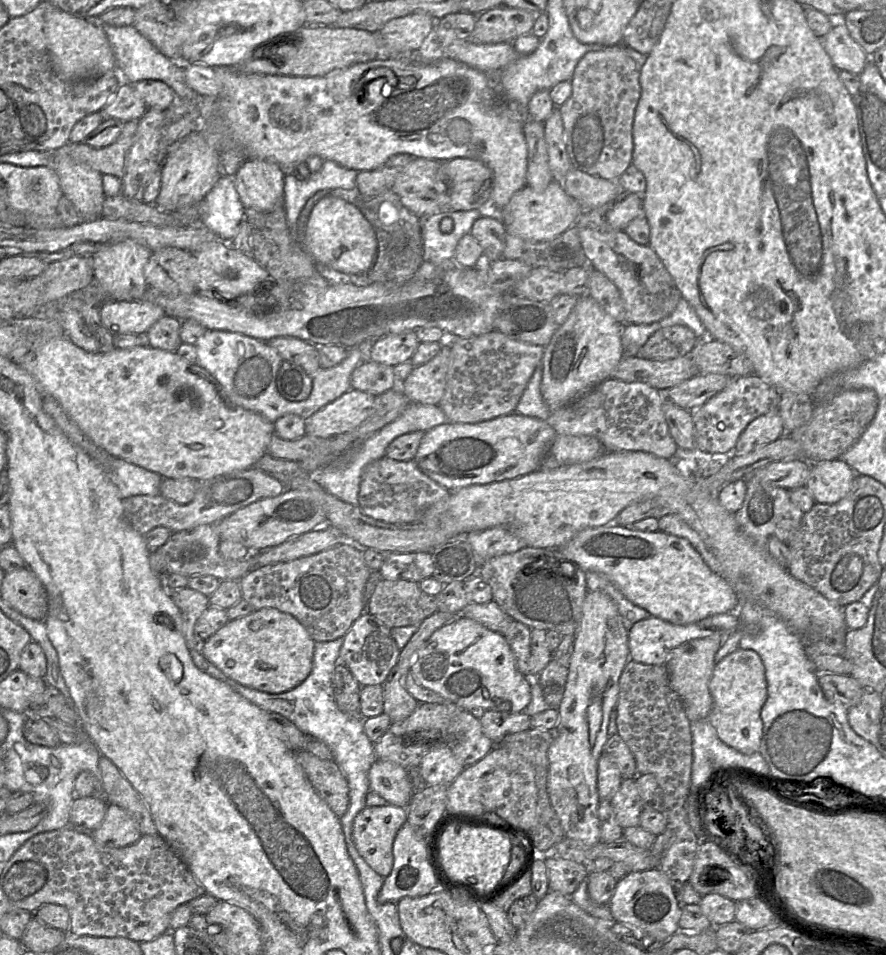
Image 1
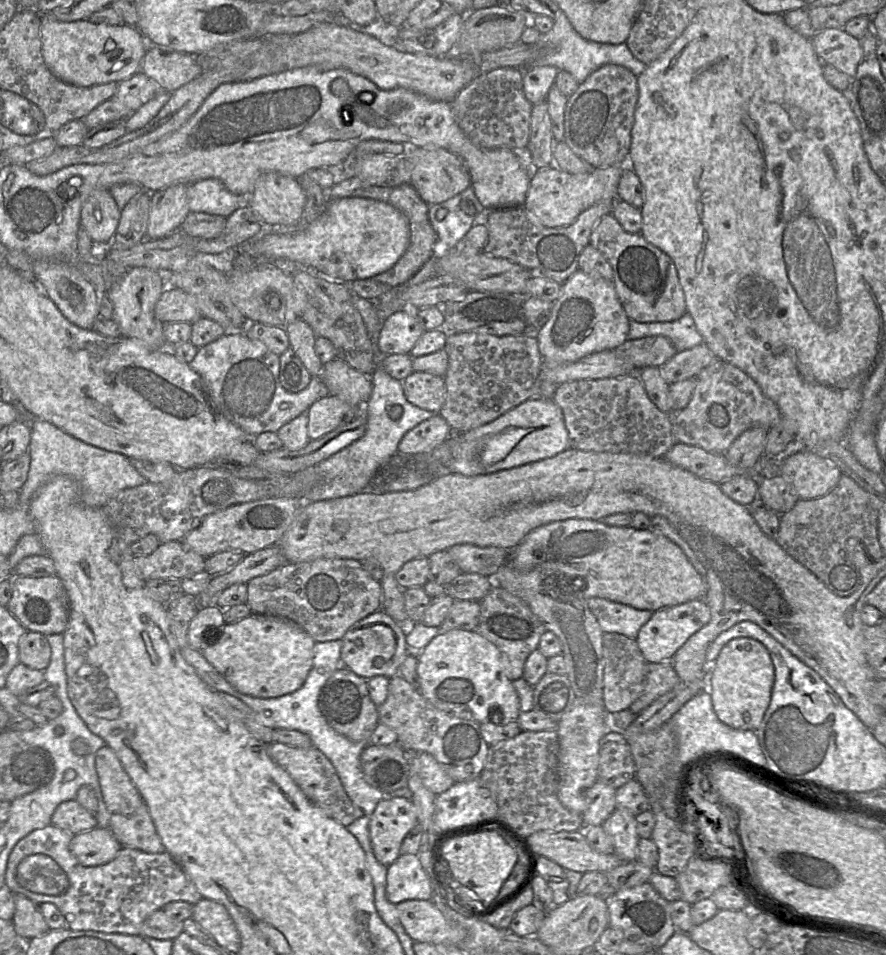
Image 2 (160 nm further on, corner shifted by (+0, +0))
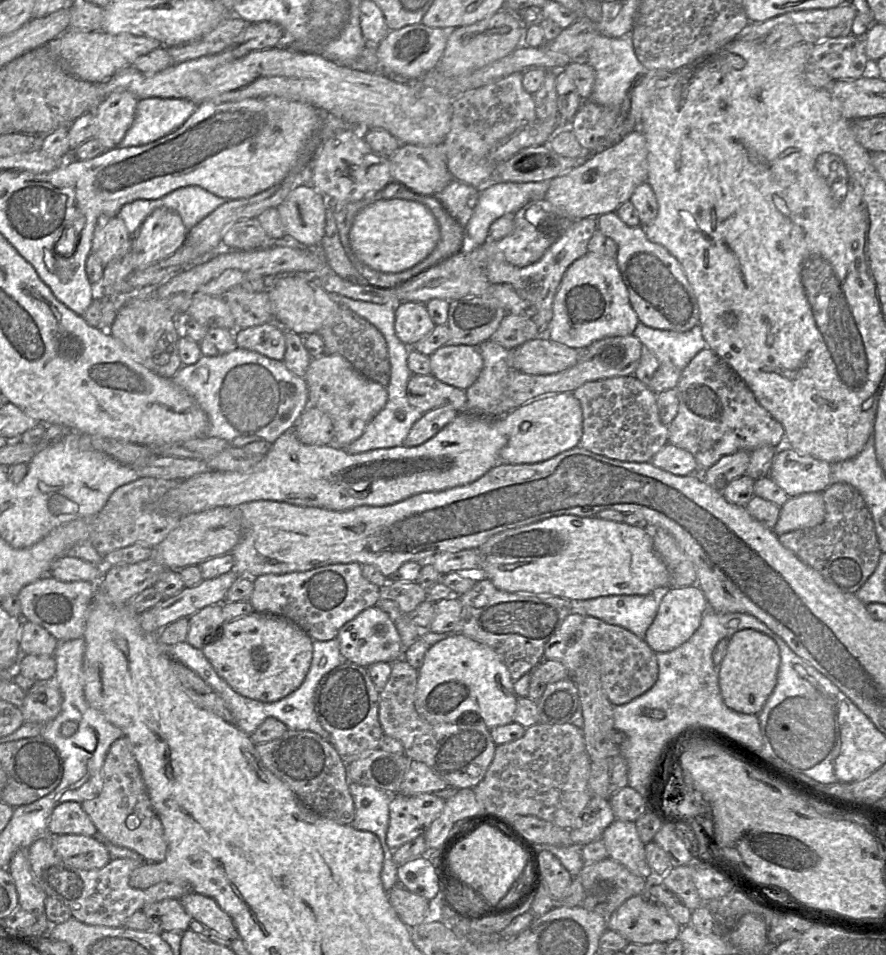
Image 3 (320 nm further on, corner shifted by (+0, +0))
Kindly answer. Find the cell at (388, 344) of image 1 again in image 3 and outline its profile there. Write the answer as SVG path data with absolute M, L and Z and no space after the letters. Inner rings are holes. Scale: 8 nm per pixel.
M401 302L395 310L395 334L408 347L423 340L435 326L425 304Z

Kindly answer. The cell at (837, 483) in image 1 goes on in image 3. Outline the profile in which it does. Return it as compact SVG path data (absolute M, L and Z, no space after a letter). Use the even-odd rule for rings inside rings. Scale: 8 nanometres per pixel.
M783 445L772 461L769 476L790 497L823 492L831 481L831 464L802 455Z

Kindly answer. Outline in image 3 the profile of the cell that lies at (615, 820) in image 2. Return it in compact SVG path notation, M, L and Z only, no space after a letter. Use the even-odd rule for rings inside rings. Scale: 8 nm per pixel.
M615 819L605 829L601 839L607 849L609 858L619 862L637 876L646 879L651 875L652 870L649 867L645 856L645 844L639 837L635 822Z

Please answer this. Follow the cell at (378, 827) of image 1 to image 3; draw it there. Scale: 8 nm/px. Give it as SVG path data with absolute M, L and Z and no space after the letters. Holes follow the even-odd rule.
M432 793L405 796L392 794L386 842L391 850L424 835L441 814L446 800Z

